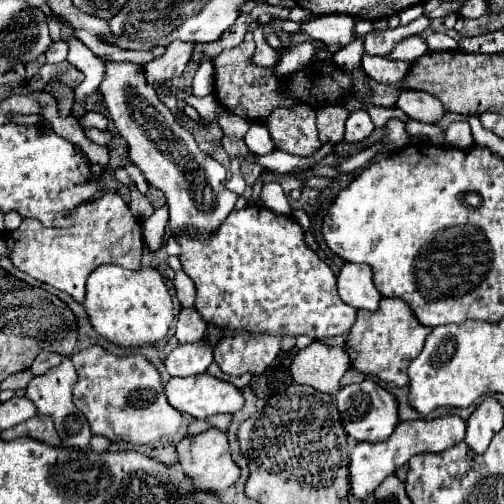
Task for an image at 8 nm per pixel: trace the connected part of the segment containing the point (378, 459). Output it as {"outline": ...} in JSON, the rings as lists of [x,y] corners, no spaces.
{"outline":[[[447,414],[435,420],[399,422],[391,438],[383,442],[357,442],[351,450],[351,464],[349,464],[349,480],[353,496],[365,500],[369,494],[373,494],[373,490],[381,484],[385,476],[393,474],[401,464],[407,464],[411,456],[419,452],[443,452],[459,444],[463,436],[465,436],[465,422],[455,414]]]}

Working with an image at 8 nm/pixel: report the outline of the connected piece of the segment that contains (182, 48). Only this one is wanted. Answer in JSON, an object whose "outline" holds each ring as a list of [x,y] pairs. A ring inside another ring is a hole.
{"outline":[[[175,40],[165,48],[165,54],[159,58],[153,58],[149,64],[145,64],[145,78],[149,84],[159,84],[171,78],[181,76],[187,62],[191,60],[195,44],[193,42],[181,42]]]}

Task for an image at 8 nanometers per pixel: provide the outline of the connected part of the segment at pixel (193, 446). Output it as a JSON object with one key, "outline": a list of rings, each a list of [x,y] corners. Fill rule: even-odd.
{"outline":[[[209,428],[197,436],[183,438],[177,444],[177,454],[179,454],[179,464],[183,466],[183,472],[187,476],[193,476],[193,482],[197,484],[197,488],[205,488],[211,492],[223,492],[239,480],[241,468],[231,458],[227,432],[223,432],[219,428]]]}

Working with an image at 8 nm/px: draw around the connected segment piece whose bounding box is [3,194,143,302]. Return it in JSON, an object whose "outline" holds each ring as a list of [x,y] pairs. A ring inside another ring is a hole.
{"outline":[[[103,194],[77,206],[73,210],[73,224],[67,228],[43,226],[39,220],[23,220],[17,230],[5,232],[3,240],[9,250],[9,260],[17,270],[67,292],[77,302],[85,300],[85,280],[95,266],[107,262],[131,270],[141,266],[141,224],[117,194]]]}

